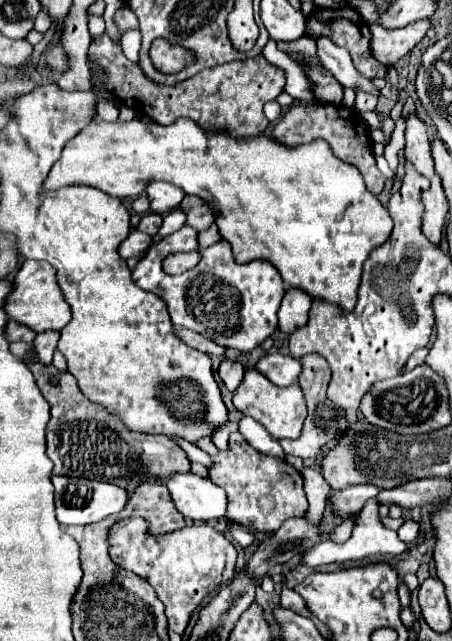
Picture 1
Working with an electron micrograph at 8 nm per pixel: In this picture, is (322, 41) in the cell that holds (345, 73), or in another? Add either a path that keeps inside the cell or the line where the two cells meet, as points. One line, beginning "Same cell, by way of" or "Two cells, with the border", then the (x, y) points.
Same cell, by way of (345, 62)

